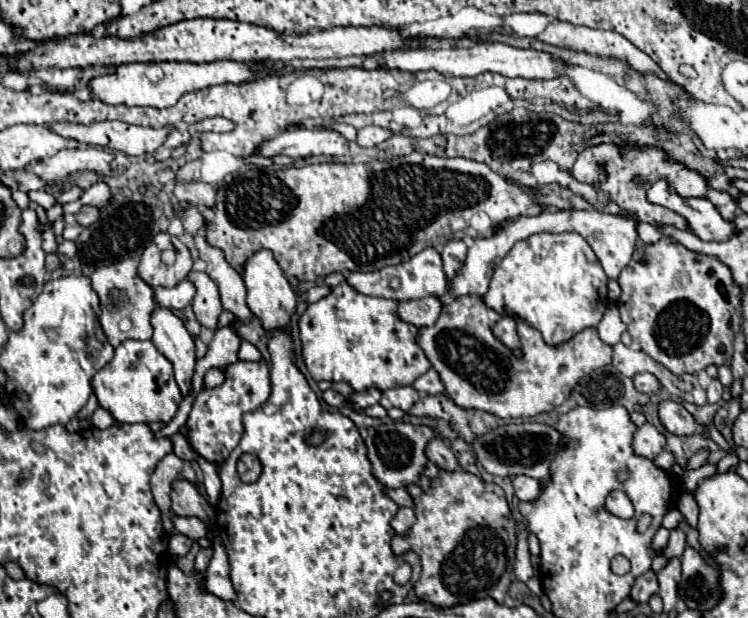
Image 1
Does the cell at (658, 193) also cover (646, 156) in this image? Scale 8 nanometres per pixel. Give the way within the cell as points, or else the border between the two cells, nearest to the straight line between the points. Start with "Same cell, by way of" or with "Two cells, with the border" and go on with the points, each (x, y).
Two cells, with the border (677, 214), (667, 207), (649, 202), (646, 195), (648, 189), (657, 180), (667, 180), (671, 192), (676, 192), (685, 199)

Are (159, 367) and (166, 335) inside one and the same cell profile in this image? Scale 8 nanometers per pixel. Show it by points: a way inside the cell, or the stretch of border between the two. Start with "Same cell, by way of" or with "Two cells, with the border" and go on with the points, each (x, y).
Two cells, with the border (151, 340), (156, 349), (163, 353), (169, 359), (169, 362), (172, 362), (177, 386), (184, 396)

